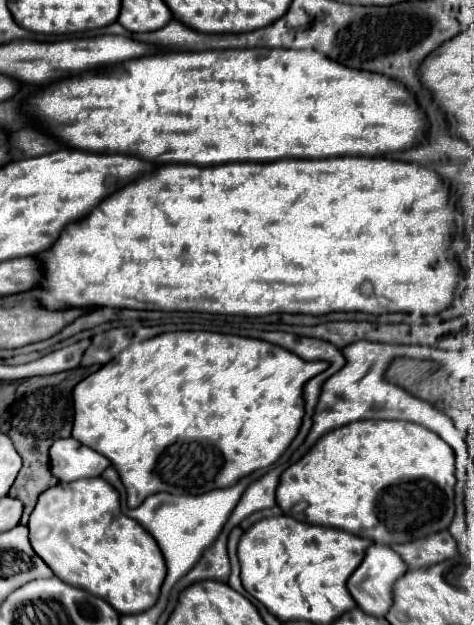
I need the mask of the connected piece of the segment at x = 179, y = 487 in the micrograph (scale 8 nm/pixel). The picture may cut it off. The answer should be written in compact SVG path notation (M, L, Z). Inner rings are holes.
M210 331L162 333L158 337L130 345L116 359L112 359L110 363L106 363L104 367L100 367L96 373L88 375L74 387L74 431L72 431L72 437L110 459L112 467L118 471L118 475L126 487L130 509L140 507L148 495L158 493L158 491L170 491L174 495L200 495L200 493L206 493L212 489L232 487L242 477L246 477L258 469L270 467L284 455L284 451L296 439L296 435L302 427L302 421L304 421L304 405L306 405L304 385L312 377L316 377L318 373L322 373L326 369L328 369L326 361L304 361L302 357L298 357L296 353L292 353L280 345L272 345L272 343L260 341L260 339Z

